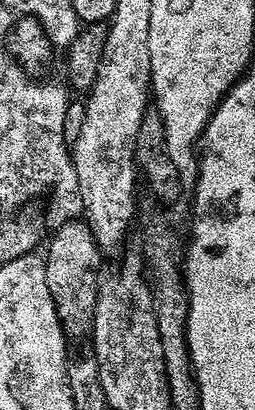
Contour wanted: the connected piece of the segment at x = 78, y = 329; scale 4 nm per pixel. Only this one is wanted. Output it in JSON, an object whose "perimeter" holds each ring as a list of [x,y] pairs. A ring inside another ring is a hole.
{"perimeter":[[[85,221],[65,222],[53,233],[50,247],[47,248],[46,254],[44,253],[48,292],[52,292],[58,319],[67,335],[71,339],[82,338],[85,334],[87,337],[94,329],[94,309],[100,281],[98,269],[102,266],[104,255]]]}

